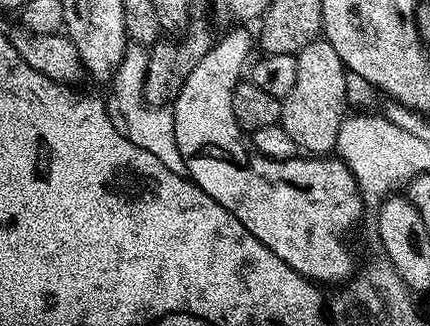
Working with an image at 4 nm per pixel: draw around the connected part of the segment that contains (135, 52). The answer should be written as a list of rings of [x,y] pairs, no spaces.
[[[130,43],[125,49],[125,57],[113,71],[111,87],[113,87],[113,100],[117,103],[116,115],[121,115],[120,123],[123,131],[135,146],[147,150],[147,154],[155,154],[163,166],[172,172],[185,172],[183,154],[179,154],[179,146],[175,142],[175,118],[172,107],[149,105],[144,98],[144,78],[147,74],[149,52],[140,44]]]

